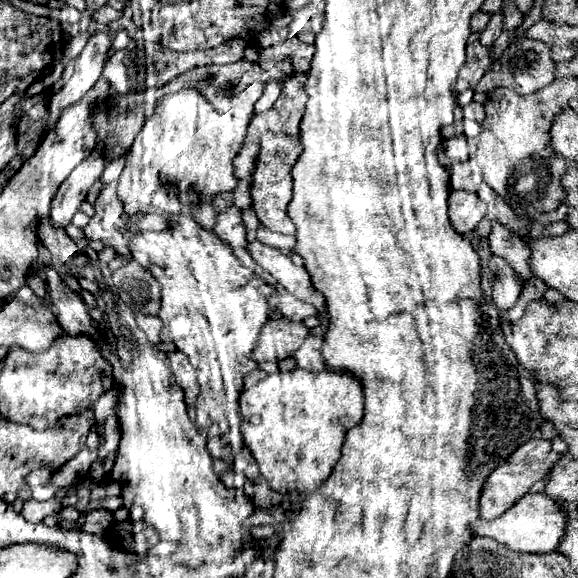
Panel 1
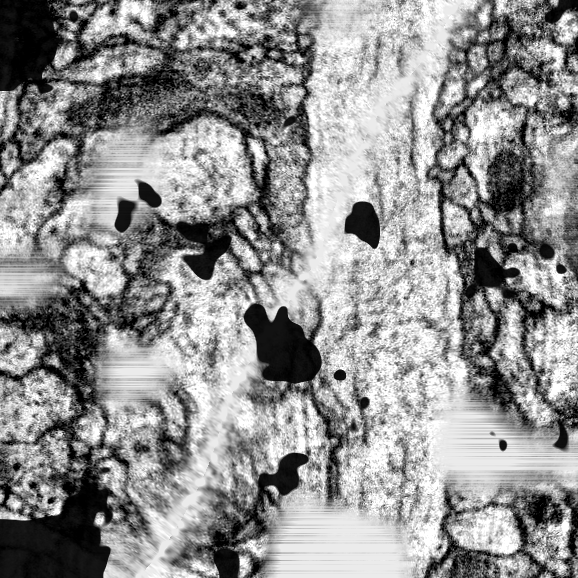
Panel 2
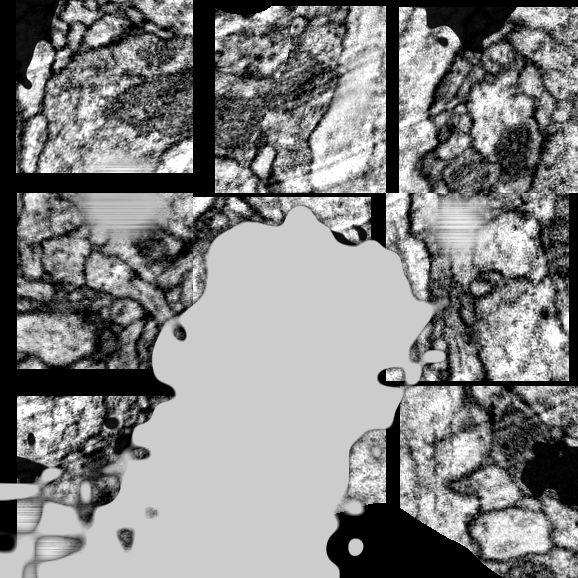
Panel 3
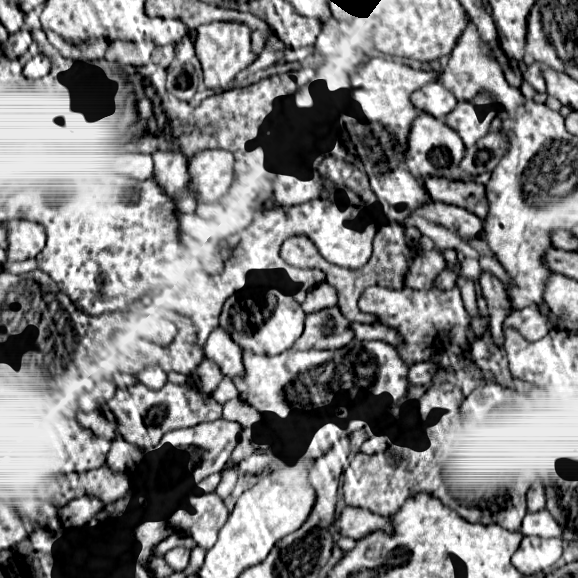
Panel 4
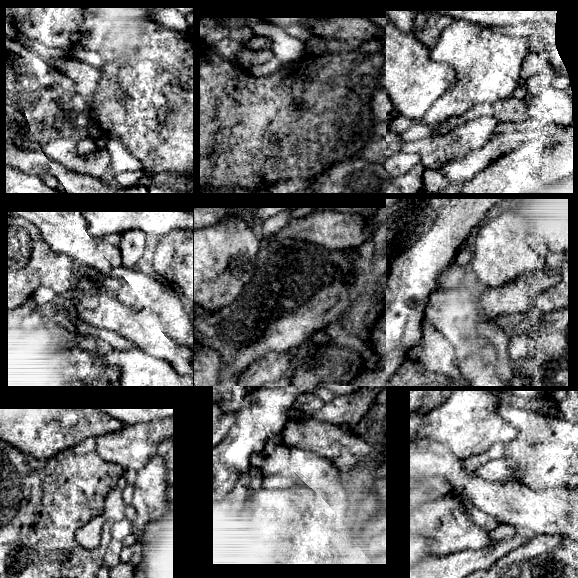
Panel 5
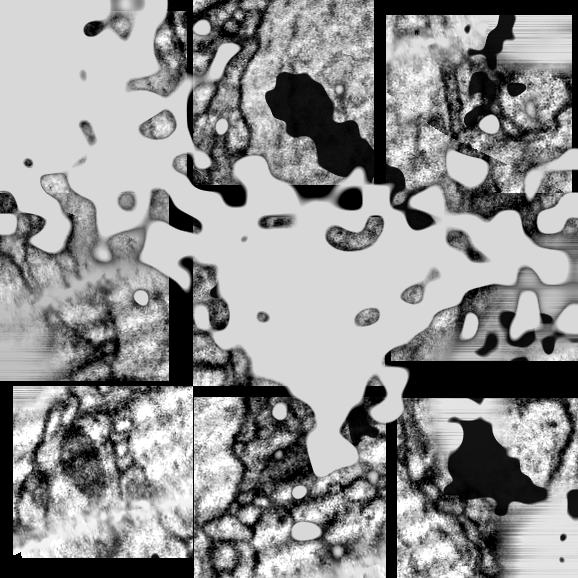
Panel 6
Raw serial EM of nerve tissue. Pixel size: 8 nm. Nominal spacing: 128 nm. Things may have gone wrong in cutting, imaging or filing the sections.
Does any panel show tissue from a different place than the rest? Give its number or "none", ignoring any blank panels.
4

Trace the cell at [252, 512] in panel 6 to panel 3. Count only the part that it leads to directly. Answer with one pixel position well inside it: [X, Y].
[457, 124]

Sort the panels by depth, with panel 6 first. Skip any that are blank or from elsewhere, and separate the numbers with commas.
6, 1, 2, 3, 5

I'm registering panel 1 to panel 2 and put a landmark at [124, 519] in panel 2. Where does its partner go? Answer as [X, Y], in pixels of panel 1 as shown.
[133, 501]

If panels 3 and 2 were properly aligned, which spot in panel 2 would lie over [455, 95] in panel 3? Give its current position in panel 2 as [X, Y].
[444, 112]

